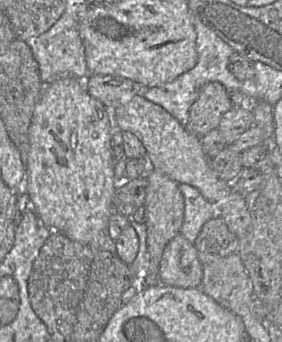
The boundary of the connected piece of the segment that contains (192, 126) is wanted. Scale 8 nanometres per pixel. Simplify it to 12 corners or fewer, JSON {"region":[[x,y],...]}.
{"region":[[205,84],[185,128],[202,138],[233,108],[227,89]]}

